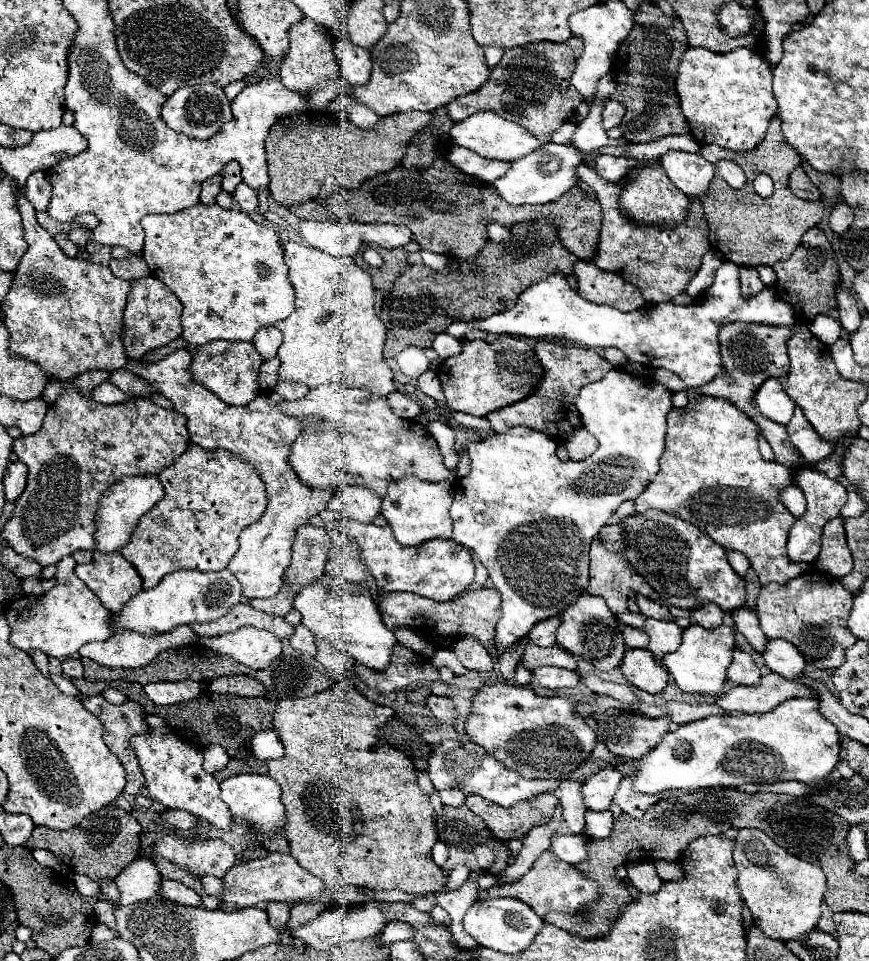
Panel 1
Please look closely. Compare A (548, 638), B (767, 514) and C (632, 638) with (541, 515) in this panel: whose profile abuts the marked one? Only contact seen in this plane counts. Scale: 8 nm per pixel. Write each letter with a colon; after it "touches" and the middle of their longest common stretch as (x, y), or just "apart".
A: touches (541, 621)
B: touches (661, 454)
C: apart

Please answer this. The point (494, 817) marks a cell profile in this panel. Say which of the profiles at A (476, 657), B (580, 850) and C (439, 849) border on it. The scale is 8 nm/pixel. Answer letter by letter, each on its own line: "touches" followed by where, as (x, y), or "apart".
A: apart
B: apart
C: apart

